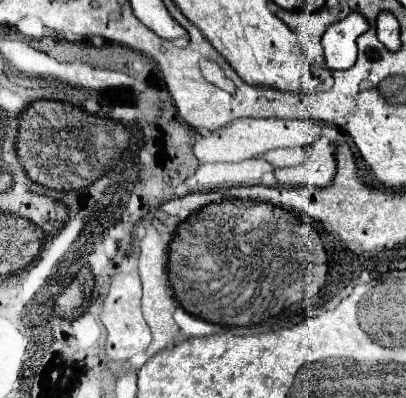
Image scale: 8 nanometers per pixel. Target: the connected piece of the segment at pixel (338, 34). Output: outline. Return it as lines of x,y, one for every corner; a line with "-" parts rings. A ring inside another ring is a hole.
357,12
331,24
321,38
327,68
331,68
331,70
351,68
357,60
355,40
365,30
367,30
367,20

